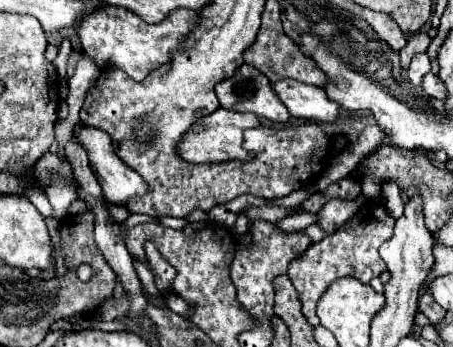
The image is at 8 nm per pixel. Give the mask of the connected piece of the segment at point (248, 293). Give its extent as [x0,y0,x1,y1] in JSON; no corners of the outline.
[230,219,312,325]

